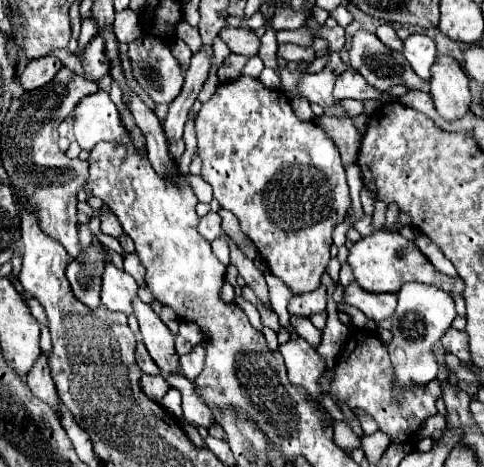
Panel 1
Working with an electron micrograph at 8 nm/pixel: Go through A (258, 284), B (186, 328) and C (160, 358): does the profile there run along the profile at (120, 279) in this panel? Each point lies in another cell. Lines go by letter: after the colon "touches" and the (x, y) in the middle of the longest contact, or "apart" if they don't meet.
A: apart
B: apart
C: touches (132, 304)

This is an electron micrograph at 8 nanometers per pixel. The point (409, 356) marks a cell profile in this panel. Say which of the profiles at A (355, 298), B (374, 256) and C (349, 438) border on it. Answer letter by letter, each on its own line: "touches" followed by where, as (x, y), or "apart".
A: touches (396, 305)
B: touches (425, 284)
C: apart

